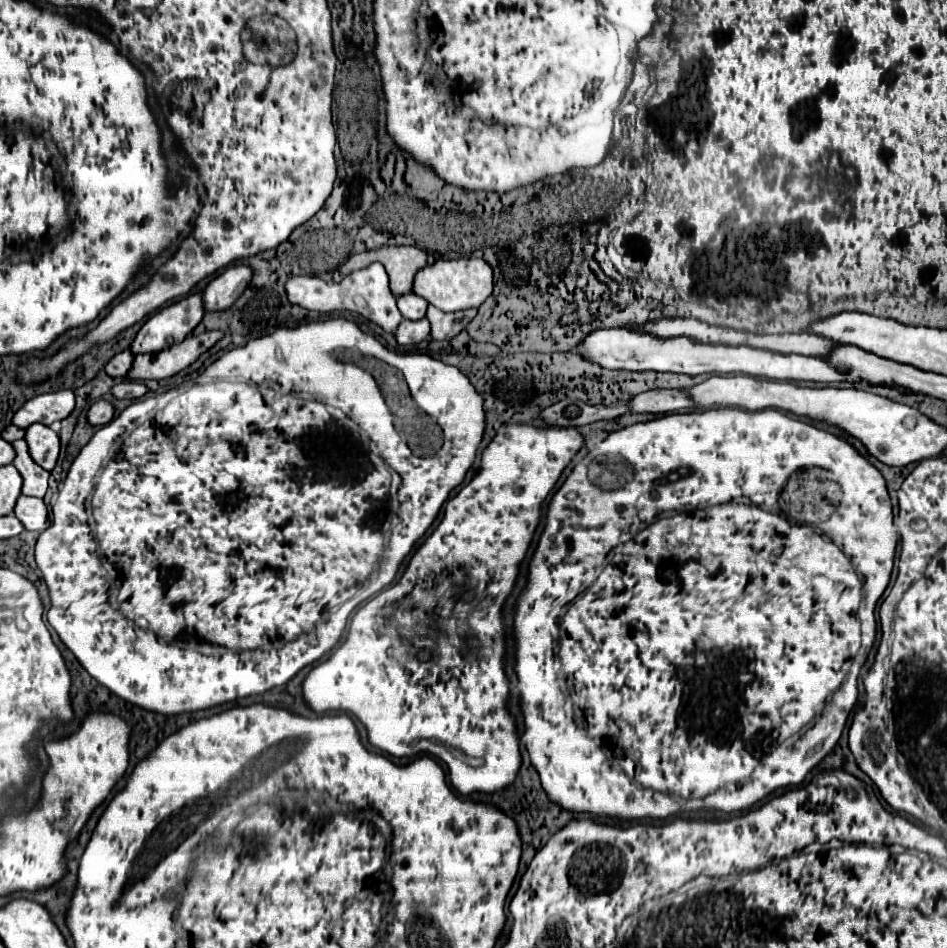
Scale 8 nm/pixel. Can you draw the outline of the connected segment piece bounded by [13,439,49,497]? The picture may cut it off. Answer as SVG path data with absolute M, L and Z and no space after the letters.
M25 439L13 441L15 447L15 461L13 465L17 467L17 471L23 477L23 495L31 495L31 497L43 497L47 491L47 479L49 479L49 471L45 471L41 465L37 465L33 461L33 457L29 455L27 443Z

